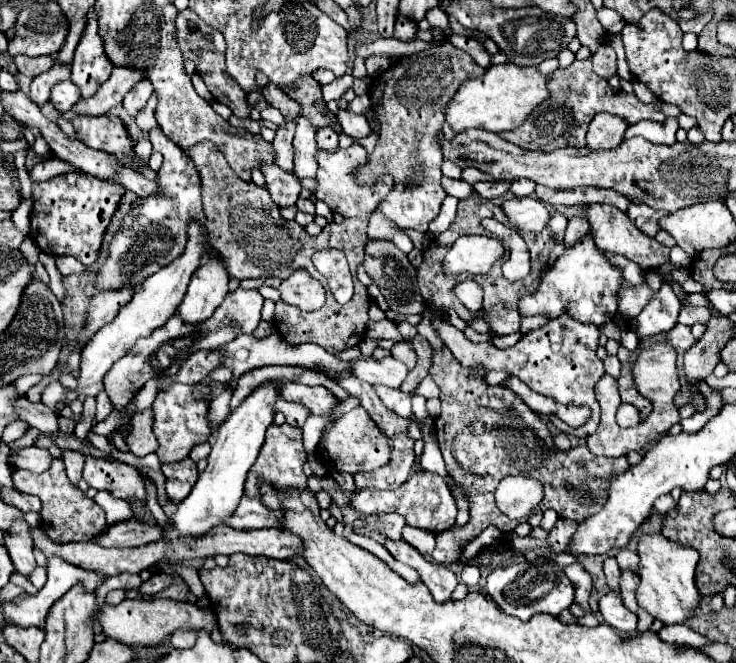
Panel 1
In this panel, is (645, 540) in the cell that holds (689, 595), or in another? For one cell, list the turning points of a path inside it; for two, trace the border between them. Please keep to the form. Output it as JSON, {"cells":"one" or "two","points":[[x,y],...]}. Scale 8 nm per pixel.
{"cells":"one","points":[[686,595]]}

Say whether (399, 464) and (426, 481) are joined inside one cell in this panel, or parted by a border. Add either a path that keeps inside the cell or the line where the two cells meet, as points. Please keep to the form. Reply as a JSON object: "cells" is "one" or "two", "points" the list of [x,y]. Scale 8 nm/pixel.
{"cells":"two","points":[[355,490],[365,488],[379,490],[394,490],[400,488],[401,484],[404,484],[405,480],[409,479],[412,469],[415,467]]}

